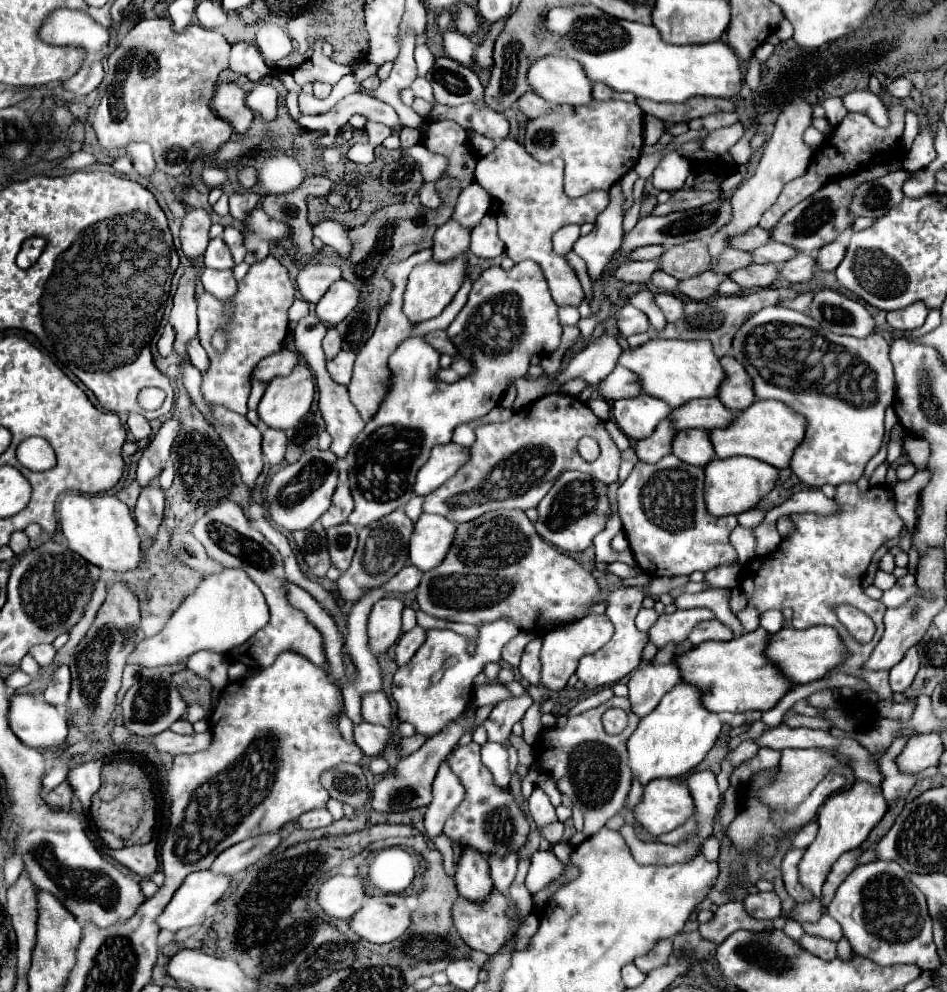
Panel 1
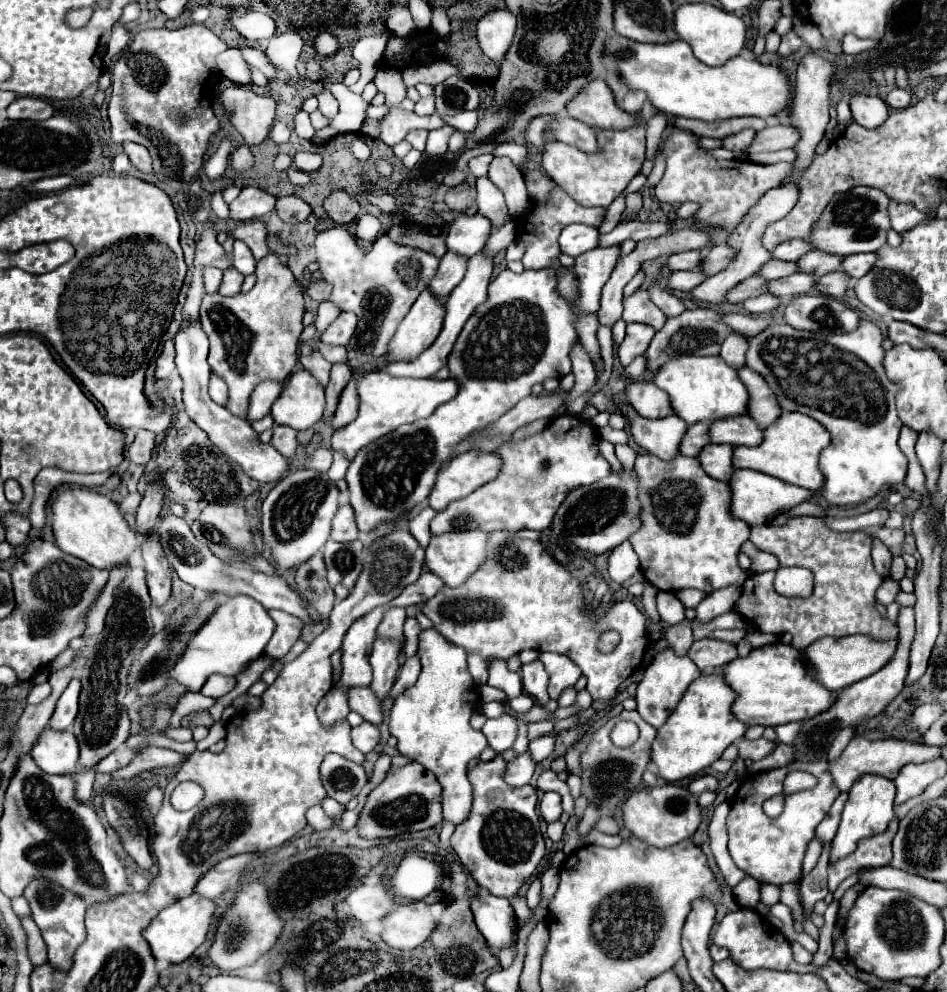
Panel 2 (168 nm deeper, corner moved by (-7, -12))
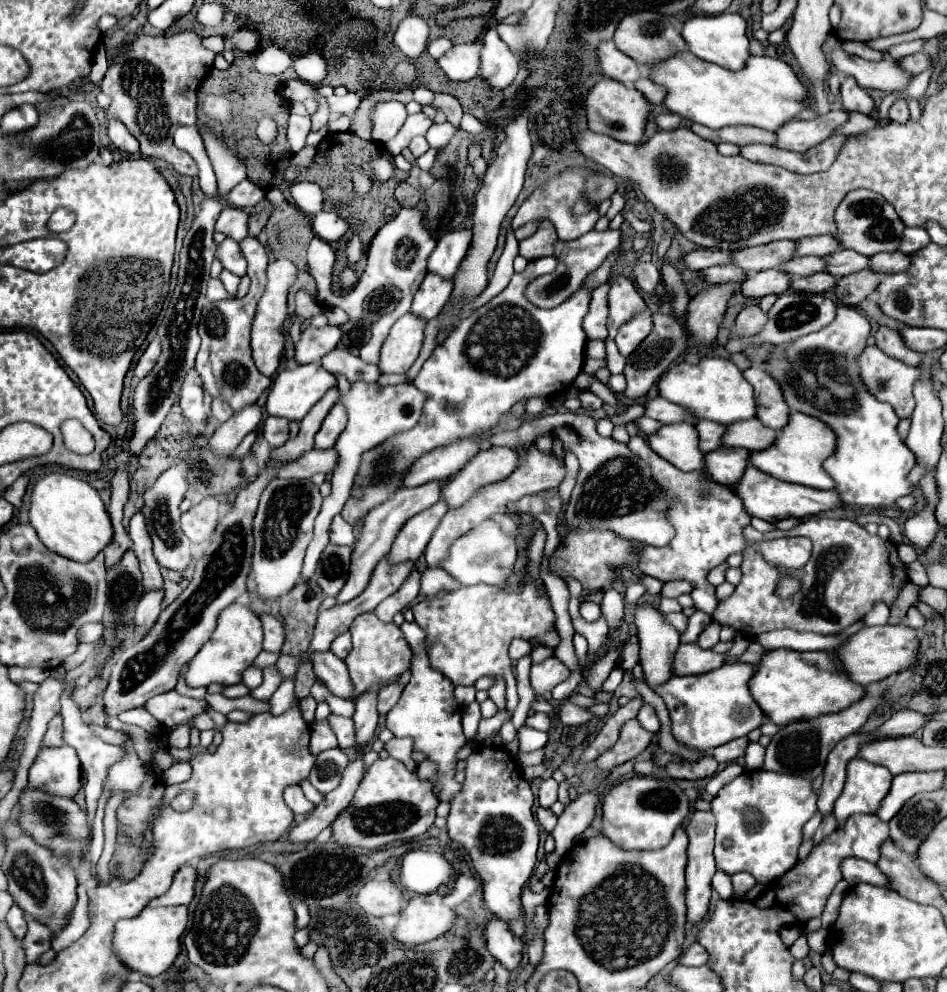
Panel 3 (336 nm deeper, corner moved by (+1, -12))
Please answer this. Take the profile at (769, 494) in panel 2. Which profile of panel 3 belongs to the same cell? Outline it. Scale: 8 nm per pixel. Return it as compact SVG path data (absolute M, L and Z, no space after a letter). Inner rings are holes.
M748 467L748 471L744 473L744 479L740 479L740 483L736 485L736 493L740 495L746 511L750 515L756 515L768 523L780 521L780 519L788 519L788 517L810 517L810 515L818 515L822 511L832 511L836 507L842 507L844 503L840 501L840 495L836 491L820 491L814 487L804 487L804 485L796 485L796 483L788 483L782 479L776 479L756 467Z

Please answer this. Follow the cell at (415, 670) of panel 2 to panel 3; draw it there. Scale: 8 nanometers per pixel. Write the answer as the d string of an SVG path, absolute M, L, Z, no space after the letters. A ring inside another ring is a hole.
M392 683L392 685L384 687L384 691L378 693L378 713L386 715L398 703L400 693L402 693L402 687L398 683Z

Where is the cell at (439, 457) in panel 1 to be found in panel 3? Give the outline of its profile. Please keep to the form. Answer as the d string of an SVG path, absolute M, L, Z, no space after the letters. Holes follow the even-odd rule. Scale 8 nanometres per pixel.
M490 447L472 457L456 475L444 481L442 499L450 507L464 505L480 487L506 479L518 467L518 453L510 447Z

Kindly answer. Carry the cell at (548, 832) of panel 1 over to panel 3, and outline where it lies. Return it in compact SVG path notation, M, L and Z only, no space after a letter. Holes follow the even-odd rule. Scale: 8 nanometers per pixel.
M538 807L538 809L536 809L536 819L538 819L538 823L540 823L546 831L552 831L552 829L556 827L556 815L552 813L552 809Z

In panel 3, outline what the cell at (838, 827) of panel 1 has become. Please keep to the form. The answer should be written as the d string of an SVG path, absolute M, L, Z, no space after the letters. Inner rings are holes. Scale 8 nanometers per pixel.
M854 757L848 763L844 789L834 805L838 825L854 813L874 813L880 807L880 801L888 795L892 779L894 775L882 765Z

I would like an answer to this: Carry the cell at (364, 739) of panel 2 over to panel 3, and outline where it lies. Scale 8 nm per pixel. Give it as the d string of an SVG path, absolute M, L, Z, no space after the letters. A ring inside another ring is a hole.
M330 715L328 723L332 727L332 731L338 737L338 745L340 749L348 749L356 745L356 735L354 735L354 721L348 717L340 717L340 715Z

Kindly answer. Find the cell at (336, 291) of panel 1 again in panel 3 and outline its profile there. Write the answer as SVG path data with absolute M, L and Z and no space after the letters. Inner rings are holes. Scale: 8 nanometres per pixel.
M326 325L326 327L304 327L300 339L294 343L294 361L298 365L320 361L326 353L330 353L336 343L340 341L342 331L340 327Z

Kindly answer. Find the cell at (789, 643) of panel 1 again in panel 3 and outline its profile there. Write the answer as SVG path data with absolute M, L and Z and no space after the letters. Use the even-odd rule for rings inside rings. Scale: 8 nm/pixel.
M882 625L882 627L864 627L856 635L848 637L846 643L836 651L844 671L852 677L852 681L860 685L870 685L882 681L894 673L906 671L916 663L916 655L920 649L918 631L906 625Z

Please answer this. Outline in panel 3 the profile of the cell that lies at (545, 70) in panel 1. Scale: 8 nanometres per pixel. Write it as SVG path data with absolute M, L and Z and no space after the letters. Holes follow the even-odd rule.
M602 79L598 81L586 99L586 115L588 115L588 127L594 133L608 135L622 143L640 143L648 125L648 117L652 113L654 105L648 103L648 99L634 87L626 87L624 83L618 83L614 79Z

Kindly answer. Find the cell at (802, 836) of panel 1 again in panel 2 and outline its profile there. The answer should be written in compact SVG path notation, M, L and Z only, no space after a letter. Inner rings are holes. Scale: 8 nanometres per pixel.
M840 793L840 797L834 801L832 809L828 811L828 815L822 819L822 823L816 827L816 839L820 839L824 845L830 843L838 831L838 823L840 823L840 813L842 813L842 807L848 799L848 793Z

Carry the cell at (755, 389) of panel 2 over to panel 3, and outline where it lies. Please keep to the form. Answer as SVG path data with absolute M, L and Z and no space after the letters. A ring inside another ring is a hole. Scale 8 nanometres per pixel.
M752 365L750 369L744 371L744 377L752 383L754 395L756 395L756 405L758 405L758 419L766 425L772 427L774 431L780 431L790 417L790 407L784 401L782 389L770 373L766 373L760 365Z

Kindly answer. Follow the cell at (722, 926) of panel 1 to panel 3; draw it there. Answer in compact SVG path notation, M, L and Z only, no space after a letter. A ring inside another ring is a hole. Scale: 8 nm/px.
M692 943L688 951L678 959L680 965L692 965L692 967L700 967L706 961L708 961L708 951L704 951L704 947L700 947L698 943Z

